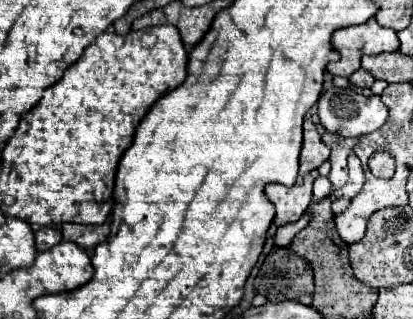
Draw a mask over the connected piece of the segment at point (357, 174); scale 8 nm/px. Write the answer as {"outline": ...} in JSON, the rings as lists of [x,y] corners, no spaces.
{"outline":[[[356,154],[348,156],[348,168],[350,168],[348,182],[342,186],[342,190],[334,190],[330,194],[332,198],[354,198],[362,190],[362,186],[364,186],[364,170],[362,170],[362,164],[360,164]]]}

